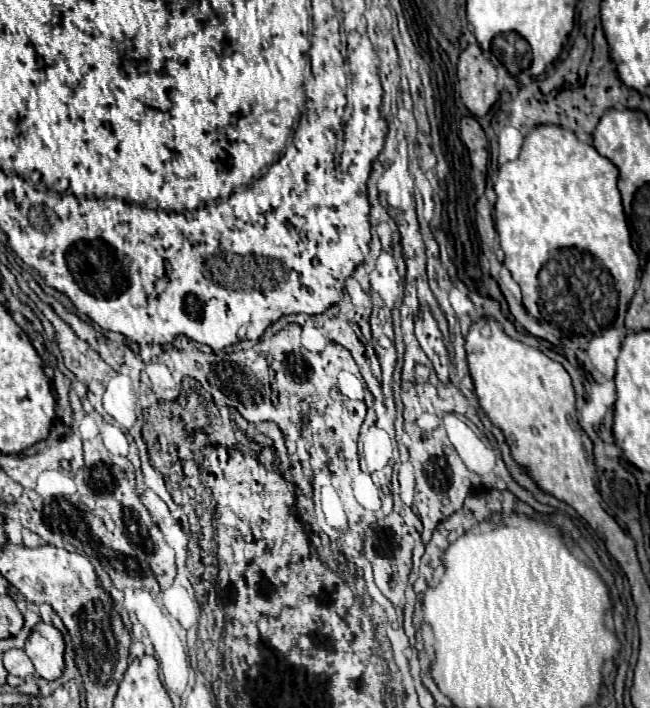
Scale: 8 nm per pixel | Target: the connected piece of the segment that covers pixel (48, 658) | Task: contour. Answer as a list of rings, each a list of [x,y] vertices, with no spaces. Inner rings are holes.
[[[45,622],[35,624],[23,650],[31,658],[41,678],[57,680],[63,674],[65,642],[63,642],[61,632],[53,624],[45,624]]]

